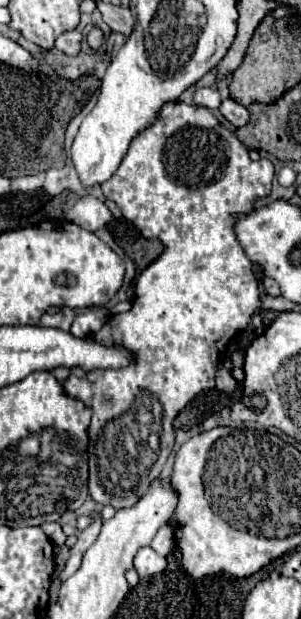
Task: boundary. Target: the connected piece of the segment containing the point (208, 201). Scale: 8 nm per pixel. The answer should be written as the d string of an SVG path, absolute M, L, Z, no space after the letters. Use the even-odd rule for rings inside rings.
M167 102L163 104L163 108L159 110L157 114L157 120L153 124L149 124L145 130L141 130L133 140L131 140L131 146L129 146L129 152L125 154L125 158L121 160L117 172L111 176L111 180L103 182L101 190L105 194L105 198L113 200L119 210L123 212L123 218L129 220L145 238L157 238L165 244L165 252L151 264L147 266L139 278L137 278L137 284L135 284L135 302L131 306L129 312L125 314L115 314L111 316L109 322L103 324L103 328L93 336L95 342L103 344L103 346L121 346L125 348L133 362L129 366L123 366L123 368L115 368L115 370L89 370L85 372L85 376L81 378L67 378L61 382L63 386L63 392L79 402L85 402L91 410L93 410L93 418L91 418L91 424L89 424L89 494L95 502L103 504L103 506L113 506L115 510L123 510L123 508L131 508L139 502L139 498L149 490L151 482L155 478L159 478L161 470L163 470L163 464L167 462L169 454L171 454L171 448L175 444L175 428L173 428L173 420L177 418L177 414L203 390L211 390L215 388L215 374L217 374L217 366L219 366L220 355L223 350L229 344L232 337L236 332L243 330L249 322L251 322L251 316L255 310L259 310L259 284L257 284L257 278L253 276L253 264L251 260L247 258L247 254L243 252L237 236L235 236L235 224L239 220L239 216L243 214L251 214L253 208L255 208L255 202L259 198L265 198L269 196L271 192L271 182L273 182L273 176L275 176L275 170L273 170L273 162L269 158L261 158L259 162L253 162L249 158L249 148L237 138L237 134L227 128L225 124L221 124L205 106L197 106L197 104L185 104L185 102ZM109 394L109 402L107 406L101 402L101 396Z

